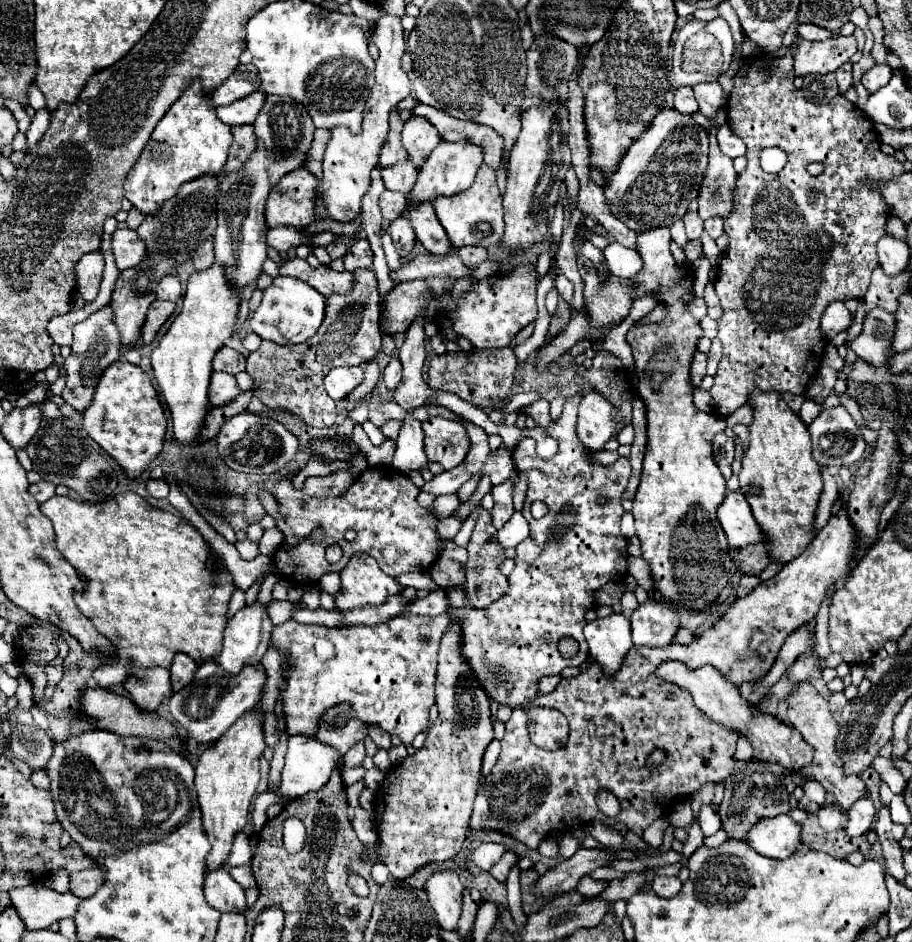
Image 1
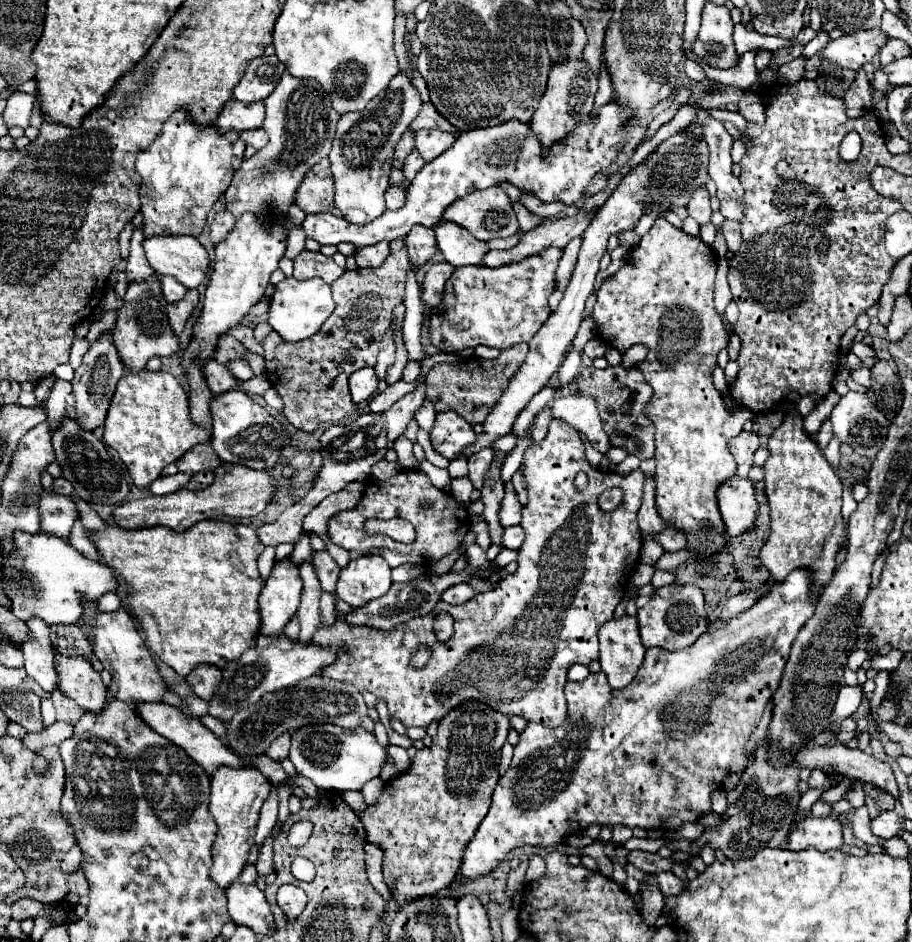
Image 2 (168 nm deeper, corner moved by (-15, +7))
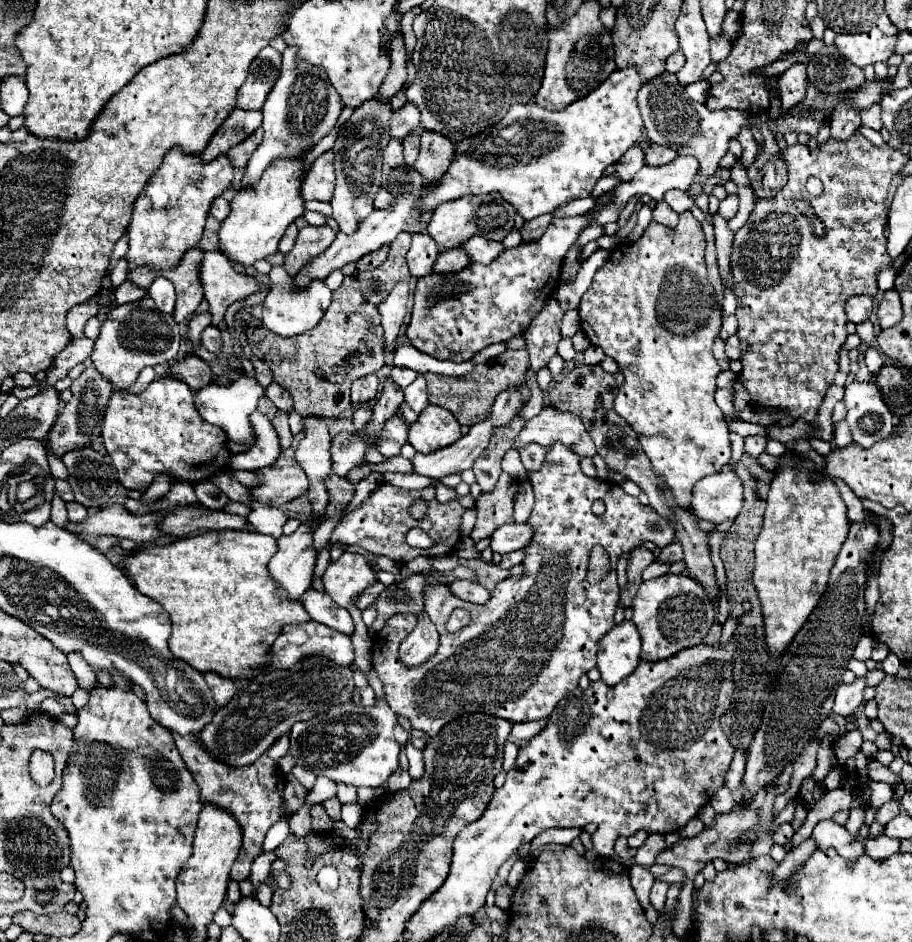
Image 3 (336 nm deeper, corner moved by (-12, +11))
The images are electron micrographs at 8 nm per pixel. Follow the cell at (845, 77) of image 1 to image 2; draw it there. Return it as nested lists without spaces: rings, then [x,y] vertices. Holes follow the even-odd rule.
[[[863,70],[857,72],[857,78],[851,84],[851,88],[845,92],[843,102],[847,108],[847,116],[851,116],[851,118],[865,116],[867,112],[873,110],[871,94],[869,94],[869,80],[867,80],[867,74]]]

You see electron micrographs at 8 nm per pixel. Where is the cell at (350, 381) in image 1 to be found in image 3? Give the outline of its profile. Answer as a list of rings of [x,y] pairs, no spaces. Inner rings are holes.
[[[368,374],[368,376],[362,376],[358,378],[354,384],[352,384],[352,402],[354,404],[360,404],[360,402],[368,402],[368,400],[374,400],[376,394],[378,394],[378,378],[376,374]]]

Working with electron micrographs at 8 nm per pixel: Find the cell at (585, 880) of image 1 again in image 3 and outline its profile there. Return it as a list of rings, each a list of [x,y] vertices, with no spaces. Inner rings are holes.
[[[634,864],[634,866],[630,868],[630,881],[640,905],[642,908],[648,908],[651,905],[650,891],[652,882],[654,882],[652,872],[646,870],[644,866]]]

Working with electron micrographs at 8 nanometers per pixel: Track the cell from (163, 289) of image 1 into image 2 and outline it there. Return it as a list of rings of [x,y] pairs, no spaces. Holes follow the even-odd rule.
[[[171,276],[161,278],[161,290],[163,290],[163,298],[167,302],[179,302],[187,292],[187,288],[181,282],[177,282],[175,278],[171,278]]]

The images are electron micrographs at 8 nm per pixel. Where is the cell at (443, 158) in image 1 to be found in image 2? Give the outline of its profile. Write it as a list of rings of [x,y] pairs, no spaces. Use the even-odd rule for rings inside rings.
[[[611,100],[597,112],[595,118],[587,118],[575,126],[561,142],[555,142],[547,154],[539,140],[535,140],[531,126],[521,120],[509,120],[499,126],[469,130],[463,132],[447,152],[421,168],[421,172],[405,190],[407,202],[403,208],[393,212],[387,210],[383,216],[379,216],[379,220],[373,220],[365,226],[347,224],[347,220],[333,214],[309,214],[303,220],[301,228],[319,244],[351,242],[357,248],[363,248],[381,240],[393,242],[405,238],[415,224],[435,226],[449,204],[471,194],[473,190],[485,190],[505,182],[517,186],[521,192],[533,192],[543,204],[563,202],[571,206],[587,194],[591,178],[617,160],[619,152],[629,140],[629,120],[631,112],[625,110],[617,100]]]

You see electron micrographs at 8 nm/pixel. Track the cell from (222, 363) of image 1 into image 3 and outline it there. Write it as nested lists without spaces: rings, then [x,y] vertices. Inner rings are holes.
[[[208,326],[204,332],[202,332],[202,346],[214,354],[220,354],[222,350],[222,336],[220,336],[220,328],[218,326]]]

